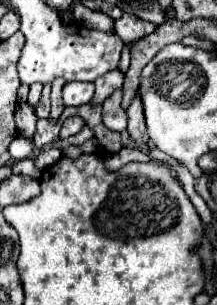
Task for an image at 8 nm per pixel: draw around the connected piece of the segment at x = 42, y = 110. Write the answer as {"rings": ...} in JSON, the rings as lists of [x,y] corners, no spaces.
{"rings":[[[44,85],[42,99],[40,99],[38,107],[36,107],[36,117],[48,119],[48,113],[50,113],[50,85]]]}

